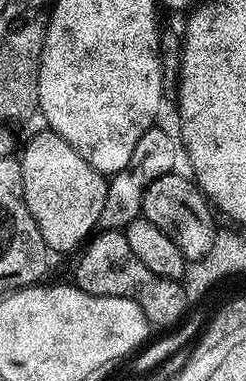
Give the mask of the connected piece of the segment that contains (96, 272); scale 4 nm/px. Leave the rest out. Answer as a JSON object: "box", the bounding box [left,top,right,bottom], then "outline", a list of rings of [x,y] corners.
{"box":[73,230,189,327],"outline":[[[105,230],[96,233],[82,247],[81,253],[83,255],[80,256],[79,264],[75,268],[73,282],[85,293],[133,300],[145,312],[147,321],[152,327],[171,326],[189,309],[181,282],[157,276],[157,272],[149,272],[149,268],[145,268],[145,264],[137,260],[133,248],[129,248],[124,231]]]}

